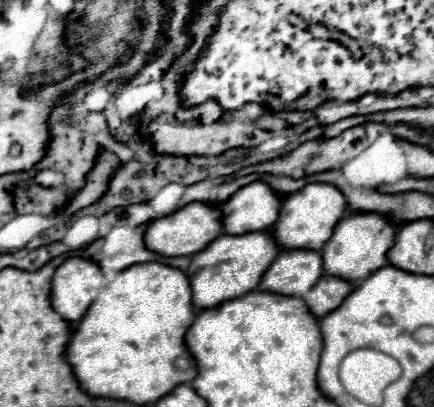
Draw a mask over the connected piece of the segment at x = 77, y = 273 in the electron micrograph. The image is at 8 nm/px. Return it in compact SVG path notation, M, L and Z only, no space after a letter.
M68 258L62 262L54 276L50 288L52 308L66 322L78 322L88 310L88 304L96 300L100 288L104 288L104 276L96 262L84 258Z

